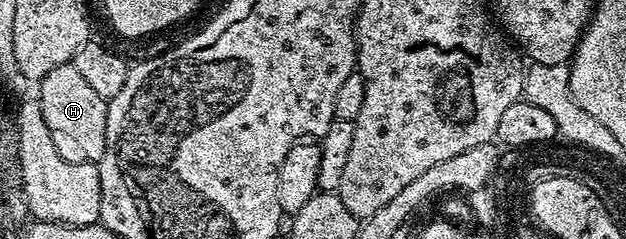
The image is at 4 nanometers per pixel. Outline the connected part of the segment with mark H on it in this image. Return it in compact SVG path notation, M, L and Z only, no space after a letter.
M72 62L47 72L47 76L40 80L39 89L41 91L36 91L35 97L41 104L43 120L58 143L63 144L64 149L80 161L94 164L100 162L107 148L107 99L98 96L88 86L87 79Z

